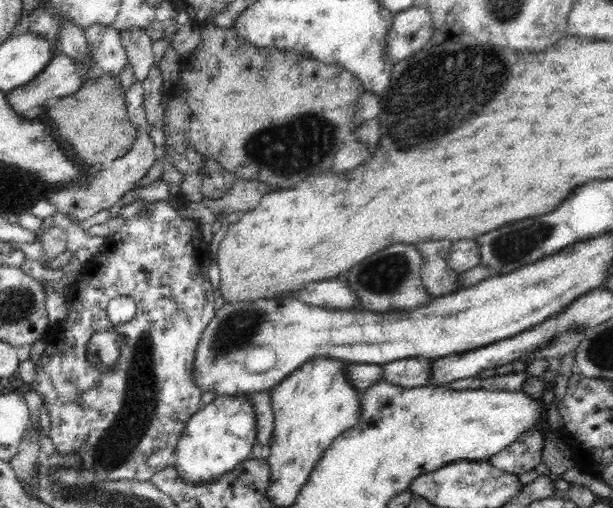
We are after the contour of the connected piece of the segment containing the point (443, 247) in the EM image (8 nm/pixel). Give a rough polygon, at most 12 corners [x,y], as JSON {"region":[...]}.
{"region":[[452,241],[412,244],[422,253],[420,277],[432,299],[456,292],[458,273],[447,266]]}

